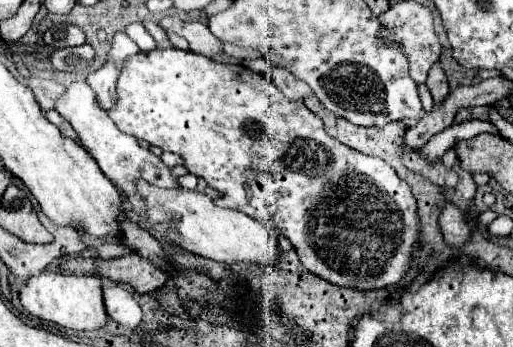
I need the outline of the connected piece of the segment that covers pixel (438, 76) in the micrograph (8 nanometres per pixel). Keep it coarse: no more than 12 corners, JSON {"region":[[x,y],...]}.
{"region":[[440,62],[428,72],[426,86],[434,102],[450,92]]}

